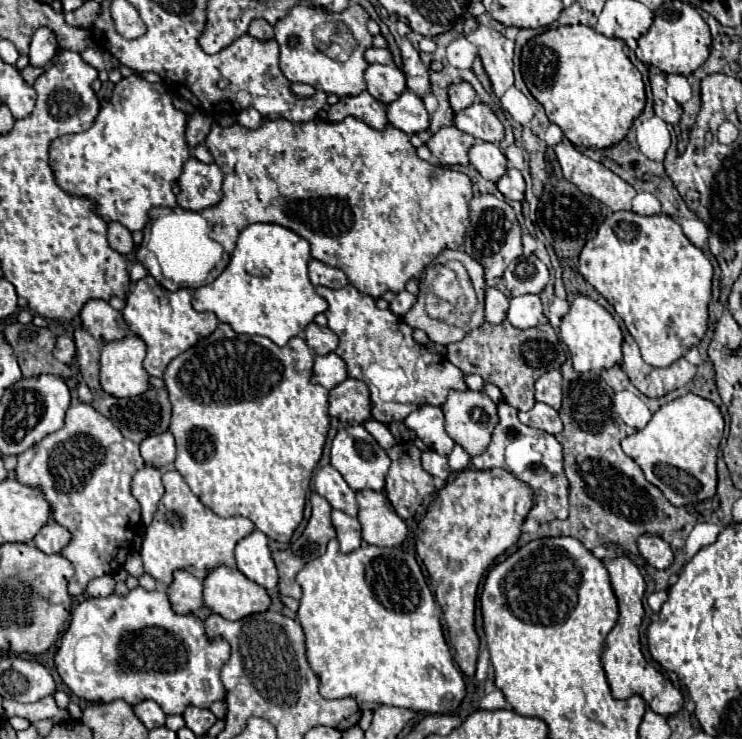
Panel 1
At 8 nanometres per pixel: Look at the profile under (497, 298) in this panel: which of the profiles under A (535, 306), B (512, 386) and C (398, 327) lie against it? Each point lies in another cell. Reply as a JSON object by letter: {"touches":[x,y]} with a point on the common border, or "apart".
{"A":{"touches":[508,306]},"B":{"touches":[495,324]},"C":"apart"}

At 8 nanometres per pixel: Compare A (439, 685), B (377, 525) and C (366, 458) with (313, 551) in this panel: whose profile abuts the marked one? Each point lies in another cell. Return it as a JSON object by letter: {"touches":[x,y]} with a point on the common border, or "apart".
{"A":{"touches":[306,563]},"B":"apart","C":"apart"}

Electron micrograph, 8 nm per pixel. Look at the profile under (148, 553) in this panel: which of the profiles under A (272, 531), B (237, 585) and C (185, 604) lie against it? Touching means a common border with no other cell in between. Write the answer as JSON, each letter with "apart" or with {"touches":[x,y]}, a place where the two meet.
{"A":{"touches":[207,506]},"B":{"touches":[216,568]},"C":{"touches":[188,572]}}

